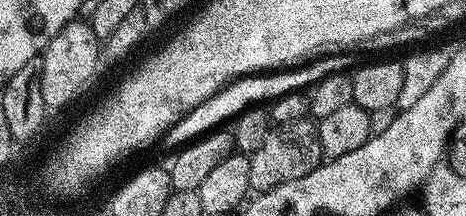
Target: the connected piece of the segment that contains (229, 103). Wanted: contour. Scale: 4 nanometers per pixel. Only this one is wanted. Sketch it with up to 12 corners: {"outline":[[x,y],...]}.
{"outline":[[350,53],[244,75],[176,119],[172,150],[356,65]]}

